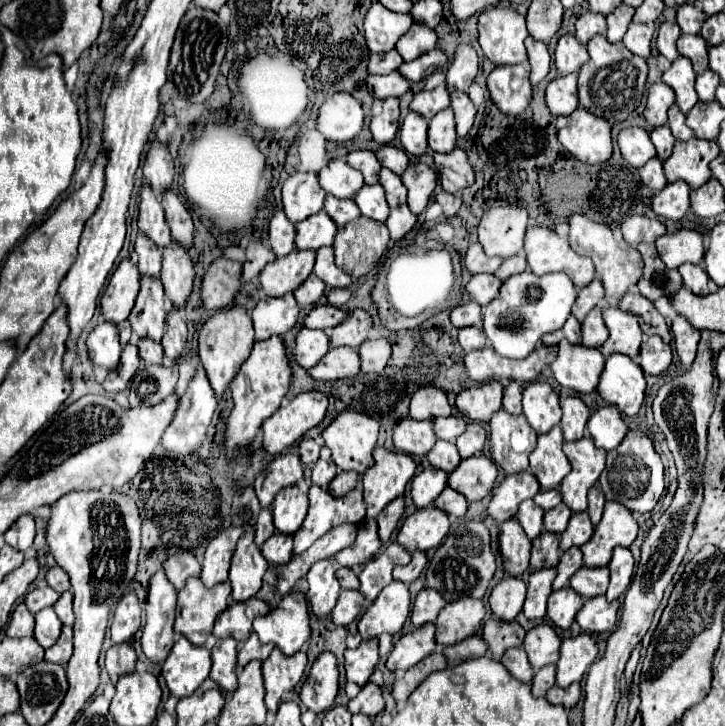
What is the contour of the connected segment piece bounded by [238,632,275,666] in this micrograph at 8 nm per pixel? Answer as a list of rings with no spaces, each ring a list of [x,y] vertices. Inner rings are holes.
[[[252,632],[250,638],[240,646],[238,650],[238,666],[246,666],[250,660],[259,660],[264,662],[271,654],[275,646],[271,643],[263,645],[260,644],[258,636]]]

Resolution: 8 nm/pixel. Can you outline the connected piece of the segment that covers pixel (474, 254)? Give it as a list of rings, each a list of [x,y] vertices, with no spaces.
[[[478,242],[470,244],[468,252],[466,252],[466,258],[464,258],[464,264],[466,268],[472,272],[472,274],[480,274],[480,272],[496,272],[498,266],[502,264],[502,258],[488,258],[482,250],[482,246]]]

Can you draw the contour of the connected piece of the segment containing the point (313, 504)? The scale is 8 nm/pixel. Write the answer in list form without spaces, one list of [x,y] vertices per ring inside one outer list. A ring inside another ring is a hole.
[[[358,484],[350,494],[342,498],[334,498],[328,490],[312,486],[308,490],[310,508],[306,514],[306,522],[300,526],[298,534],[294,534],[294,554],[302,554],[308,550],[322,534],[332,528],[352,522],[360,524],[366,516],[366,506],[362,500],[362,484]]]

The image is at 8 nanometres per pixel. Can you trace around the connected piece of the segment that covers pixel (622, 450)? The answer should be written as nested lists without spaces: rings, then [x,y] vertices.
[[[630,430],[618,448],[608,452],[606,468],[600,476],[600,488],[606,494],[606,500],[620,502],[636,514],[652,512],[664,494],[664,464],[654,450],[652,440],[642,430]]]

